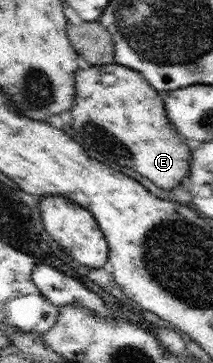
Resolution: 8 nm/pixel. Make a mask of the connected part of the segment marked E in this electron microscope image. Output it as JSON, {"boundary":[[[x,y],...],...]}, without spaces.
{"boundary":[[[96,65],[89,70],[77,70],[75,88],[77,88],[77,98],[71,112],[73,112],[75,140],[81,146],[97,150],[103,156],[103,164],[115,170],[121,170],[121,166],[131,168],[149,178],[157,188],[163,188],[167,192],[188,181],[192,151],[181,140],[179,132],[169,124],[167,112],[163,108],[163,98],[149,86],[149,82],[141,73],[122,65]]]}

